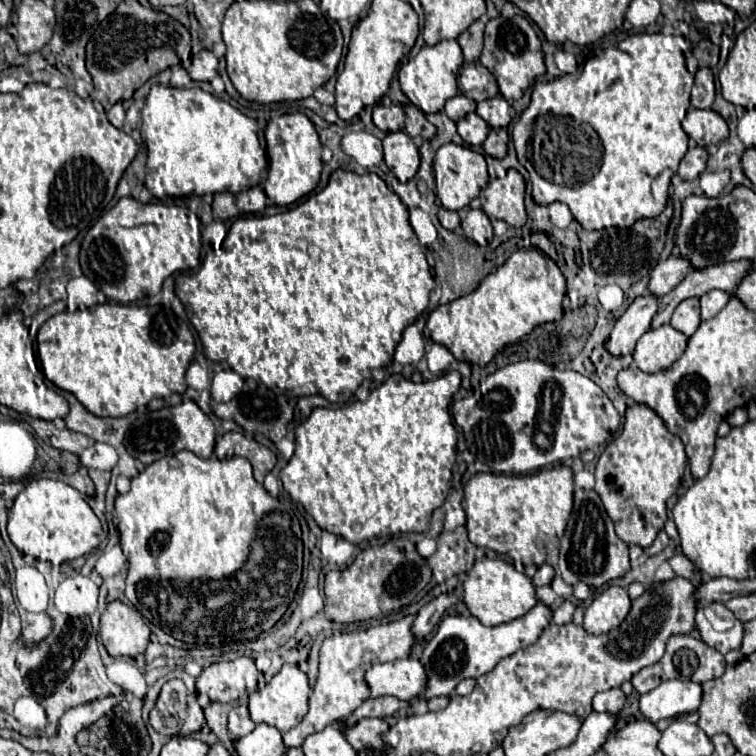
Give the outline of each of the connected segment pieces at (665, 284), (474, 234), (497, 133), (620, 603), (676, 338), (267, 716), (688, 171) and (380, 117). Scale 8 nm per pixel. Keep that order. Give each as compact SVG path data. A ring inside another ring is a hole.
M671 256L663 262L659 262L655 266L655 270L651 272L651 278L649 278L649 292L657 298L665 296L669 290L673 290L693 268L689 266L689 262L681 256Z
M469 210L467 218L461 222L461 228L465 236L479 246L487 246L493 240L493 226L483 210Z
M491 130L487 140L483 142L483 150L485 150L485 154L489 154L493 158L505 158L507 142L509 142L507 130Z
M609 586L595 596L591 606L585 610L583 628L589 634L605 634L625 620L631 610L631 598L621 586Z
M663 324L657 330L645 332L633 352L633 360L639 370L653 374L669 368L687 348L687 336L669 324Z
M285 664L273 676L273 680L267 682L267 686L263 690L257 690L249 696L249 714L251 714L251 720L255 724L263 722L263 724L275 726L281 734L285 734L305 718L307 698L309 698L309 684L307 684L305 672L301 672L297 666Z
M691 146L691 148L687 150L687 154L683 156L681 164L679 164L677 176L679 176L681 180L687 180L687 182L697 180L699 174L705 170L705 162L707 162L707 152L705 152L705 148L701 148L701 146Z
M377 104L373 108L373 124L383 132L399 132L405 128L405 112L399 104Z

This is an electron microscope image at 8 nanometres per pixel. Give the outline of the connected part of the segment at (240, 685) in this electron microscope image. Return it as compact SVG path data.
M245 656L233 662L215 662L199 674L197 692L207 694L213 702L235 702L247 696L249 678L255 674L255 662Z

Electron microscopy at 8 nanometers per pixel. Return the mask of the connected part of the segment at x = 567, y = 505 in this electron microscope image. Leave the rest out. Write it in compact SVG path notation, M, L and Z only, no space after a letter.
M553 466L523 476L507 476L507 474L493 474L493 472L475 474L465 484L463 508L467 514L467 534L475 546L489 548L499 555L510 557L519 572L523 572L529 564L557 566L559 540L565 532L565 524L573 508L573 472L569 466Z

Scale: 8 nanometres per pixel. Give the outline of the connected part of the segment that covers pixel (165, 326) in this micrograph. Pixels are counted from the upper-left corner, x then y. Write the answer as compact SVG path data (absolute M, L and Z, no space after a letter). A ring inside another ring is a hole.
M101 304L95 310L61 312L49 318L37 334L37 354L43 374L57 388L69 390L95 416L127 416L139 404L149 404L153 398L169 398L173 392L187 390L185 370L193 362L195 340L189 326L165 306L125 306Z

